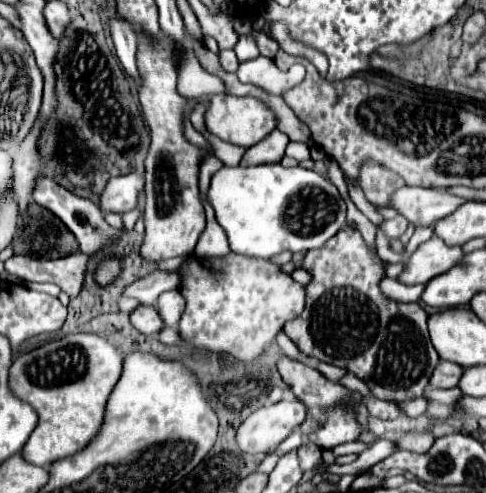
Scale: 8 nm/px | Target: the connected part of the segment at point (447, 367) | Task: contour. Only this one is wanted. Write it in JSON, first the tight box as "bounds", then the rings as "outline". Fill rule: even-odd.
{"bounds":[430,361,464,389],"outline":[[[440,361],[432,379],[430,379],[430,385],[432,387],[440,387],[440,389],[450,389],[450,387],[456,387],[460,377],[462,377],[464,369],[460,365],[454,365],[454,363],[448,363],[448,361]]]}

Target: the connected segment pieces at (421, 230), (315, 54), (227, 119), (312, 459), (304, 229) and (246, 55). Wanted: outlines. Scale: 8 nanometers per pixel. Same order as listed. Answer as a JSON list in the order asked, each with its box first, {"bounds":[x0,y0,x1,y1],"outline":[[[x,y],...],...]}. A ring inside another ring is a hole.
[{"bounds":[406,227,434,253],"outline":[[[416,227],[416,231],[414,231],[412,239],[410,239],[410,241],[408,241],[408,245],[406,245],[406,253],[416,251],[416,249],[418,249],[418,245],[420,245],[420,243],[424,243],[424,241],[428,241],[430,237],[434,237],[434,229],[432,229],[432,227]]]},{"bounds":[310,47,328,77],"outline":[[[310,47],[310,61],[314,63],[314,67],[316,67],[316,69],[320,71],[320,75],[324,77],[326,71],[328,71],[328,59],[326,59],[326,55],[320,53],[320,51],[314,51],[314,49]]]},{"bounds":[206,95,278,149],"outline":[[[212,95],[210,107],[206,111],[206,127],[210,133],[220,137],[222,141],[248,149],[250,145],[256,145],[258,141],[266,139],[270,135],[270,131],[274,131],[278,127],[278,117],[264,101],[260,101],[256,97]]]},{"bounds":[298,443,322,472],"outline":[[[313,443],[302,445],[298,449],[298,457],[304,472],[311,471],[313,467],[322,459],[321,449]]]},{"bounds":[208,165,346,259],"outline":[[[256,165],[222,167],[210,183],[208,201],[228,235],[230,249],[240,255],[268,259],[282,251],[322,249],[346,225],[346,203],[338,189],[320,173],[296,167]]]},{"bounds":[234,35,260,61],"outline":[[[240,35],[236,47],[234,47],[236,55],[238,55],[238,61],[248,61],[248,59],[256,59],[260,55],[258,51],[258,45],[256,45],[256,39],[252,35]]]}]

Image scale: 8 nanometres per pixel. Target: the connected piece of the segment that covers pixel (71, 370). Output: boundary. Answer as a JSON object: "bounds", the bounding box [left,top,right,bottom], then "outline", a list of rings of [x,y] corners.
{"bounds":[10,333,122,467],"outline":[[[94,333],[66,335],[18,355],[10,367],[10,387],[40,415],[34,435],[22,449],[24,459],[40,467],[50,467],[90,445],[102,429],[106,401],[122,375],[122,365],[122,353]]]}

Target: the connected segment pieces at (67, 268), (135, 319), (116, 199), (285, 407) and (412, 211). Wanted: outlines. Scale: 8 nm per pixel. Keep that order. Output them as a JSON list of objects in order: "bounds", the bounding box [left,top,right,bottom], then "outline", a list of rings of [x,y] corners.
[{"bounds":[4,251,88,297],"outline":[[[76,251],[62,259],[32,259],[32,257],[10,257],[4,267],[10,275],[20,277],[22,281],[54,283],[66,295],[76,297],[84,281],[84,269],[88,255]]]},{"bounds":[130,305,164,337],"outline":[[[146,305],[138,307],[138,309],[130,315],[130,321],[132,321],[132,325],[134,325],[140,333],[152,335],[152,337],[158,335],[158,333],[164,329],[164,321],[162,321],[160,313],[156,311],[156,307],[146,307]]]},{"bounds":[100,173,144,213],"outline":[[[128,173],[122,177],[114,177],[108,181],[100,207],[102,211],[114,211],[114,213],[126,213],[136,209],[138,197],[144,191],[144,177],[136,173]]]},{"bounds":[236,401,306,455],"outline":[[[280,401],[254,411],[236,433],[240,453],[256,455],[274,451],[306,417],[306,407],[300,401]]]},{"bounds":[392,187,468,225],"outline":[[[402,187],[392,195],[392,207],[414,225],[430,225],[454,213],[468,199],[426,187]]]}]

